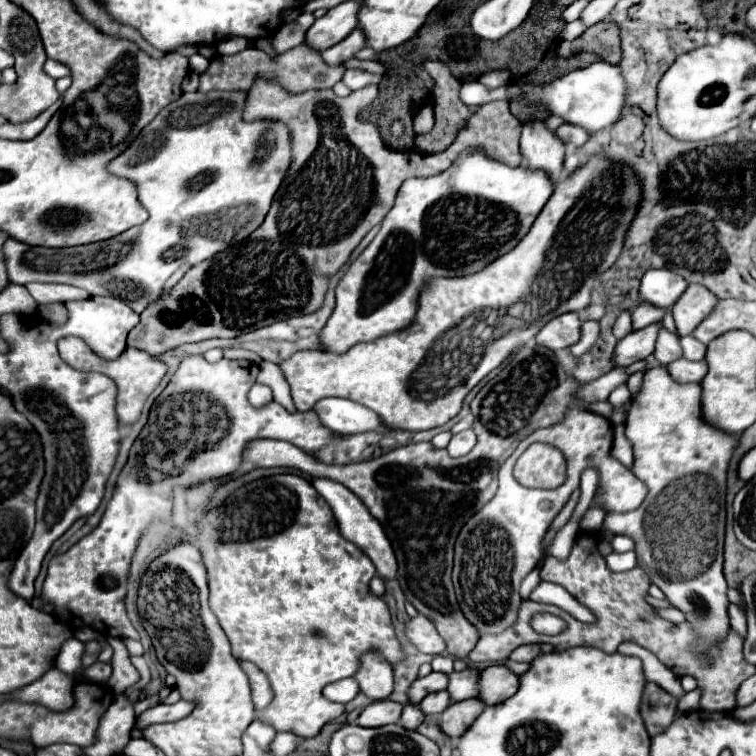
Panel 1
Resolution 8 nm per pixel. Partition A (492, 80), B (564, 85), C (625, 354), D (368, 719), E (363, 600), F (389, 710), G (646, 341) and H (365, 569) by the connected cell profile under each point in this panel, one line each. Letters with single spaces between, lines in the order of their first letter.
A
B
C G
D F
E H

